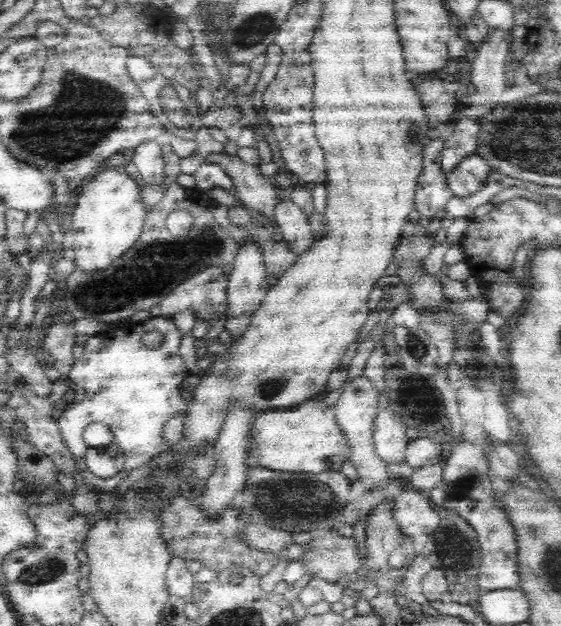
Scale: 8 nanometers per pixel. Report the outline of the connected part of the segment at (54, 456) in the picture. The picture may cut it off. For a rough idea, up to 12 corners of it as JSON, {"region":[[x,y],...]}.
{"region":[[67,375],[39,397],[23,377],[7,402],[28,442],[68,478],[76,457],[52,417],[69,402]]}

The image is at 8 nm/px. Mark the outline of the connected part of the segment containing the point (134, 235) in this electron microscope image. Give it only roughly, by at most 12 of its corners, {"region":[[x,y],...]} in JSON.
{"region":[[103,167],[73,211],[76,268],[99,271],[138,240],[137,179]]}

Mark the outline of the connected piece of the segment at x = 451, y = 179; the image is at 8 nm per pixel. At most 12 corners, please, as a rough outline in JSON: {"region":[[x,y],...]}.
{"region":[[472,154],[445,176],[458,197],[475,193],[490,169]]}

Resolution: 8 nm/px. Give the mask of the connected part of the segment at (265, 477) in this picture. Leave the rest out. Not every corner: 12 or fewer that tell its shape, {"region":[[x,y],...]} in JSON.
{"region":[[248,467],[242,521],[307,537],[352,498],[342,472]]}

